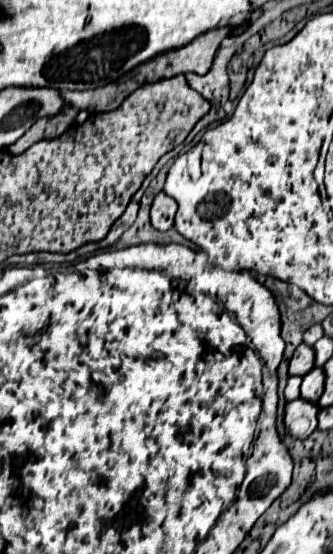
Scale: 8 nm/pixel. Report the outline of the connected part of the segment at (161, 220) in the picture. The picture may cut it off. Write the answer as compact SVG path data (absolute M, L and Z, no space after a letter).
M159 192L151 206L151 226L159 232L171 230L175 212L177 212L177 202L171 196L167 196L165 192Z

